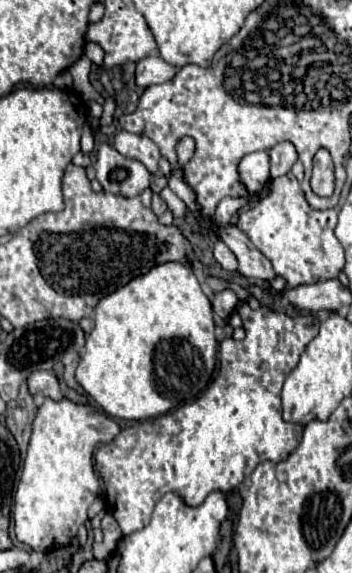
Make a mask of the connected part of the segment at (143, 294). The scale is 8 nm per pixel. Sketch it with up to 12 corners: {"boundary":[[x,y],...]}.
{"boundary":[[184,262],[94,308],[76,382],[108,416],[196,400],[214,312]]}

